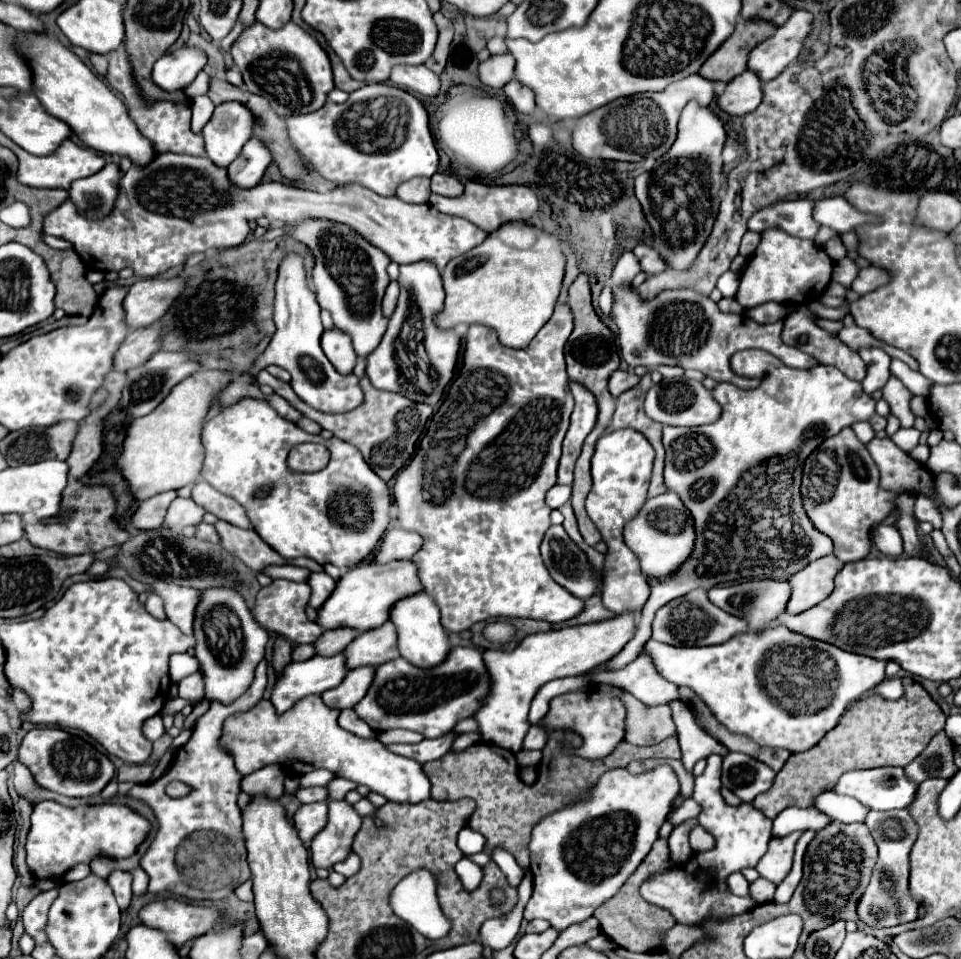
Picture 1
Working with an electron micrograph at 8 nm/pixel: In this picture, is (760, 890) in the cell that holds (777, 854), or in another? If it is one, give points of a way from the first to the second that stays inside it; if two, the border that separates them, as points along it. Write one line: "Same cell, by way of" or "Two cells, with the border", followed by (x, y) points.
Two cells, with the border (759, 876), (763, 877), (764, 879), (768, 879), (768, 881), (771, 881), (772, 883), (777, 884)

